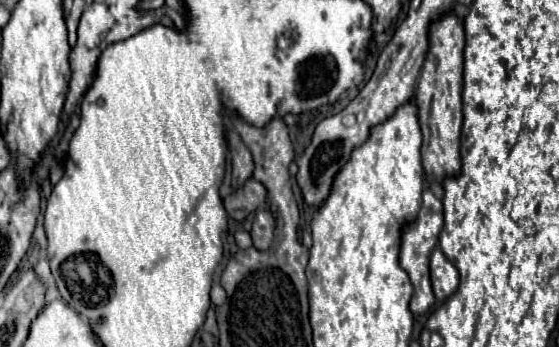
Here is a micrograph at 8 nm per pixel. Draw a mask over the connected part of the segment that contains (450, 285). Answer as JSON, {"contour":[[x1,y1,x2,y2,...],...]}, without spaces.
{"contour":[[435,248,431,254,431,284,439,302,453,296,459,286,459,272,455,264,447,260,447,256,439,248]]}

